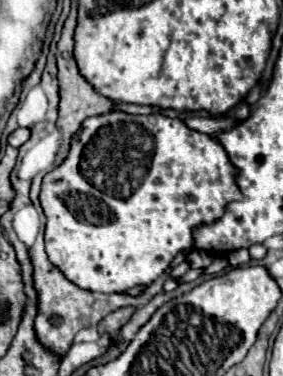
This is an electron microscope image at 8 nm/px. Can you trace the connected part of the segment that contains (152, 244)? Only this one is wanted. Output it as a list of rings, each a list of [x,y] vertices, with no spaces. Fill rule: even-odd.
[[[113,111],[109,115],[85,119],[81,131],[71,141],[71,151],[69,151],[67,159],[57,169],[53,169],[51,173],[47,173],[43,177],[39,199],[41,199],[41,207],[45,211],[45,217],[47,217],[45,251],[51,259],[51,263],[55,267],[59,267],[67,275],[67,279],[73,281],[75,285],[79,285],[81,289],[99,291],[99,293],[121,293],[121,291],[133,289],[137,285],[149,285],[171,265],[171,261],[175,259],[175,255],[179,251],[193,245],[193,235],[191,235],[193,227],[197,227],[201,223],[217,221],[225,211],[225,203],[241,197],[241,193],[237,191],[237,185],[235,185],[235,175],[237,175],[237,169],[229,163],[229,157],[225,155],[225,149],[217,143],[217,139],[213,139],[211,135],[189,129],[181,119],[169,119],[163,115],[129,115],[123,111]]]

